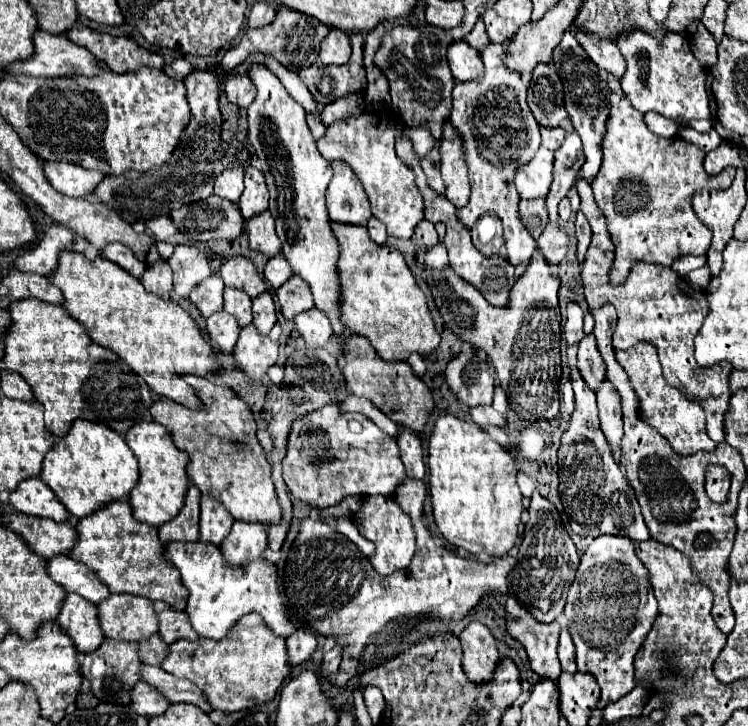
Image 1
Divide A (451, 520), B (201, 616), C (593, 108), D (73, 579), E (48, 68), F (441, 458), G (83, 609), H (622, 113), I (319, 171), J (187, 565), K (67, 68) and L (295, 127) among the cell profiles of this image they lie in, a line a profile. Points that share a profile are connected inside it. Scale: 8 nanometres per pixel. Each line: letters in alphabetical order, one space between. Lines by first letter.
A F
B J
C
D
E K
G
H
I L

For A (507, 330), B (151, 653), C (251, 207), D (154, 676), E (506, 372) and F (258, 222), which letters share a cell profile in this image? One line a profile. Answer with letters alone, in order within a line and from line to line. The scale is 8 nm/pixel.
A E
B
C
D
F

